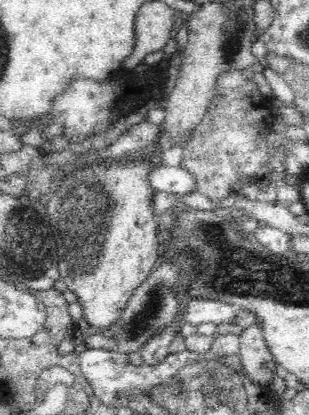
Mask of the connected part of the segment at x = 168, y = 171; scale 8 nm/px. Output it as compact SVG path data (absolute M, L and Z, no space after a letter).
M158 165L149 175L149 183L155 191L183 197L195 191L195 178L189 170L181 166Z

